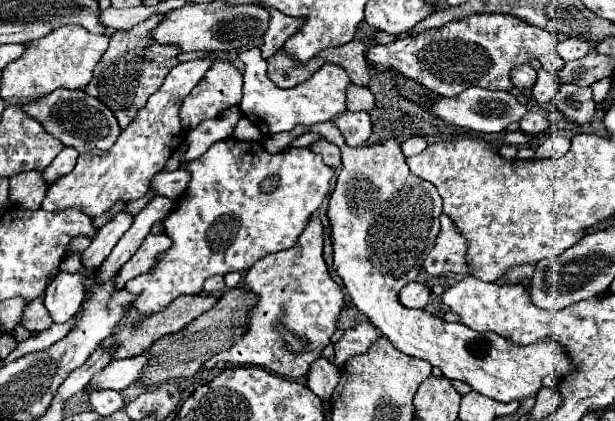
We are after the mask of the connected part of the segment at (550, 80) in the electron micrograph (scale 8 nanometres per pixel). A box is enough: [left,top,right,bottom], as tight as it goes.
[532,70,560,104]

